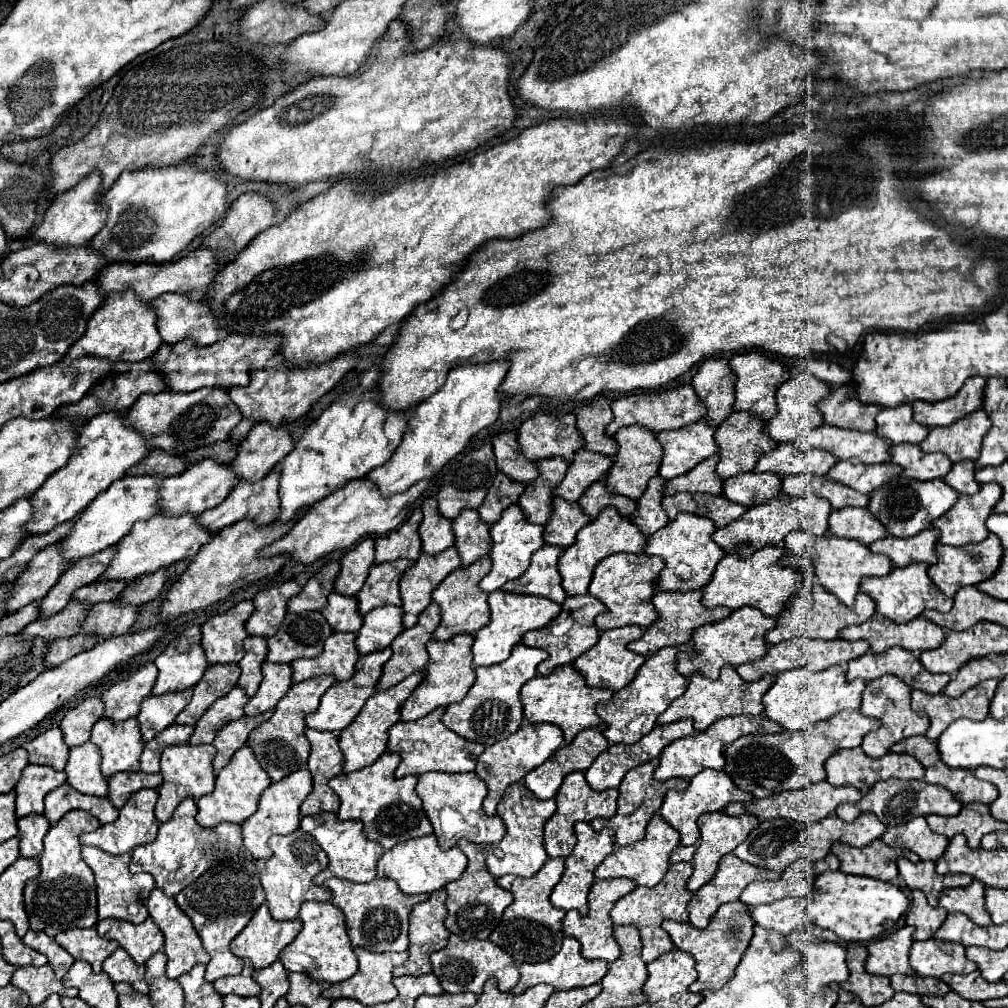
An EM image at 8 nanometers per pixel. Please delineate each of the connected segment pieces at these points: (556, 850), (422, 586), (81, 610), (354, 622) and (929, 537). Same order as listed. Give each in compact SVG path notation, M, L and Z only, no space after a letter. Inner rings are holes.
M572 772L564 778L558 794L556 794L556 812L554 816L546 822L544 826L544 846L546 846L546 852L548 856L556 858L556 856L570 856L574 846L576 846L576 834L574 834L574 824L580 822L580 820L586 820L586 822L592 822L594 818L602 816L602 818L612 818L616 814L616 798L618 798L618 790L614 788L608 788L608 790L602 790L602 792L594 792L586 778L584 778L584 772Z
M452 546L440 554L422 554L414 568L404 572L400 580L400 596L404 610L404 628L412 628L418 616L432 602L432 590L456 568L460 568L458 550Z
M70 602L64 610L50 616L48 620L34 620L32 624L28 624L28 628L22 630L22 638L42 638L46 642L52 642L58 638L76 636L84 618L88 616L88 608L88 604Z
M332 592L328 596L328 606L322 610L324 618L334 632L358 632L362 626L362 616L358 612L356 596L342 596Z
M932 524L924 532L912 538L896 538L886 536L870 544L872 552L886 554L892 558L896 566L906 566L910 562L928 562L936 564L936 544L938 544L940 530Z

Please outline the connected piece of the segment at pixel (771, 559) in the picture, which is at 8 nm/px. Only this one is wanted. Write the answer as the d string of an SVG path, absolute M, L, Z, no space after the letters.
M768 544L746 558L740 558L738 554L724 556L716 566L716 572L712 574L712 580L702 590L704 594L702 604L706 608L726 606L730 610L738 610L742 606L754 606L768 616L778 616L792 600L792 596L800 588L804 588L804 578L806 578L806 572L802 572L800 568L782 564L784 552L786 548L782 544L778 546Z

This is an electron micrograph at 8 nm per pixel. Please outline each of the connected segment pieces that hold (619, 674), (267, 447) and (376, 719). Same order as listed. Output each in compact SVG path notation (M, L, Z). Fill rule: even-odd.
M624 626L624 628L612 628L600 634L600 640L596 646L592 646L590 650L586 650L576 662L574 668L580 670L580 674L586 676L588 686L600 686L600 688L610 688L610 690L620 690L626 684L630 684L630 680L634 678L636 670L642 666L642 662L646 660L642 654L634 654L628 650L628 644L632 640L640 640L640 636L644 636L646 628L640 626Z
M254 424L250 434L238 446L238 456L232 460L232 470L238 480L262 480L286 454L294 448L288 428L272 428L270 424Z
M426 670L408 676L406 680L402 680L402 682L396 684L396 686L392 686L390 690L376 692L376 694L364 704L364 708L360 710L360 714L356 716L356 720L354 720L348 728L344 728L344 730L340 732L340 750L342 750L342 754L344 754L344 772L354 772L354 770L366 768L366 766L374 764L374 762L386 752L390 726L400 720L400 708L402 708L402 704L404 704L406 698L412 694L412 690L424 680L424 676L426 676Z

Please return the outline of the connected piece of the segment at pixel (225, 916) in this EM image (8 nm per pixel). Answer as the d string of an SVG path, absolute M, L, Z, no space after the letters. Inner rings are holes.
M238 862L232 866L216 866L210 868L196 882L186 886L178 896L178 906L190 916L198 936L206 952L210 954L210 962L206 966L206 980L214 982L224 976L238 974L242 968L242 960L230 952L230 942L238 936L240 930L250 922L256 908L266 900L262 884L260 884L260 866L252 862Z

